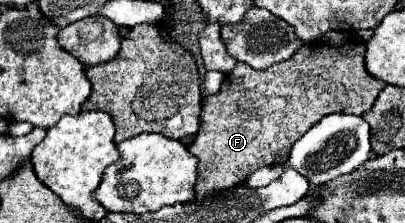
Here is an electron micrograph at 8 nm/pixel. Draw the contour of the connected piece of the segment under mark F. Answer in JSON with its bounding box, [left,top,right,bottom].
[188,41,386,195]

